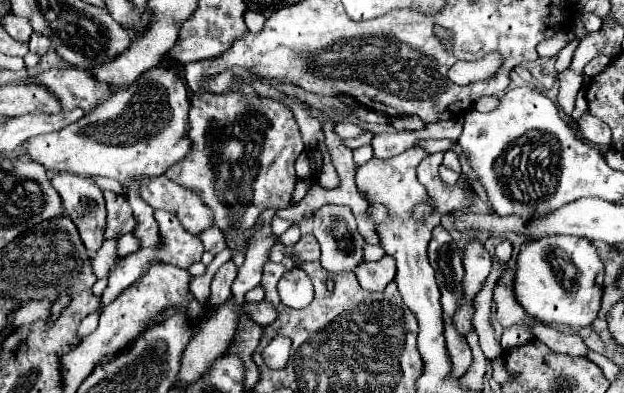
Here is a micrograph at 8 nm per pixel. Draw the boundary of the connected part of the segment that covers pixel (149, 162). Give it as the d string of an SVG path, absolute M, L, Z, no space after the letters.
M161 65L141 75L133 87L115 91L111 99L105 99L105 103L65 129L27 139L21 157L59 173L117 179L129 189L129 205L137 219L133 233L141 239L143 247L159 247L159 225L153 217L154 209L139 199L139 183L147 177L165 175L167 167L173 167L189 155L191 139L187 135L187 119L187 87L175 67Z

